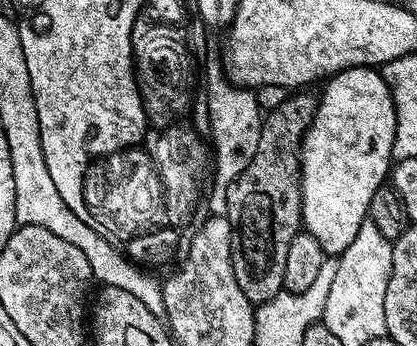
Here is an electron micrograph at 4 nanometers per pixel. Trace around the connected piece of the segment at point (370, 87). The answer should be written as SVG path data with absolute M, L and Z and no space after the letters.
M371 66L341 70L323 86L300 149L300 220L306 233L318 240L325 255L339 256L350 248L354 236L358 236L358 228L368 221L370 200L389 177L396 148L396 109L383 73Z

